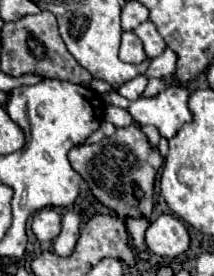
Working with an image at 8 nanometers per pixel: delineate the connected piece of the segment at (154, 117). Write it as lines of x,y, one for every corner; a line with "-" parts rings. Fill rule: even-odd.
170,84
166,90
152,98
138,98
134,102
122,98
118,92
104,92
100,98
108,104
128,108
138,124
152,124
164,138
172,138
182,124
192,120
188,110
190,90
184,84

